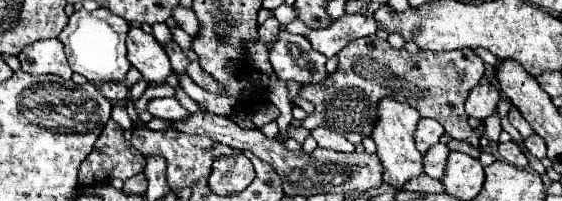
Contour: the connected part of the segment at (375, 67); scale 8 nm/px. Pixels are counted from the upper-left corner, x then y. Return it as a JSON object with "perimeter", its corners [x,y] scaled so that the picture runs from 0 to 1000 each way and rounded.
{"perimeter":[[[664,169],[621,209],[600,269],[600,289],[603,328],[593,368],[564,418],[536,428],[536,488],[560,527],[560,547],[536,597],[539,637],[560,647],[578,627],[635,726],[649,677],[660,677],[674,577],[674,507],[681,488],[703,488],[735,527],[749,577],[774,587],[802,687],[827,697],[845,736],[852,726],[852,667],[835,627],[835,577],[824,537],[831,458],[856,398],[863,358],[863,308],[838,239],[802,259],[742,249],[731,269],[721,239],[699,239],[689,199],[678,199],[671,169]]]}

